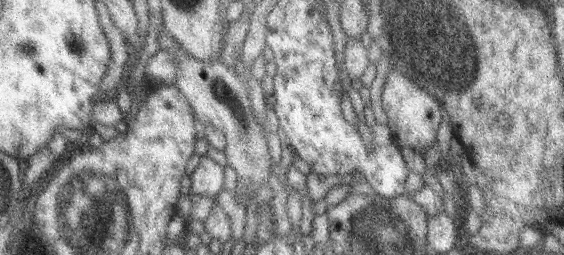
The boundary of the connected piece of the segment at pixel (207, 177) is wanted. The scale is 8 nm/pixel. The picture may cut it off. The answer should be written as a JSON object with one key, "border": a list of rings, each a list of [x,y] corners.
{"border":[[[202,155],[194,170],[189,175],[189,190],[197,197],[215,197],[223,186],[222,167],[210,157]]]}

